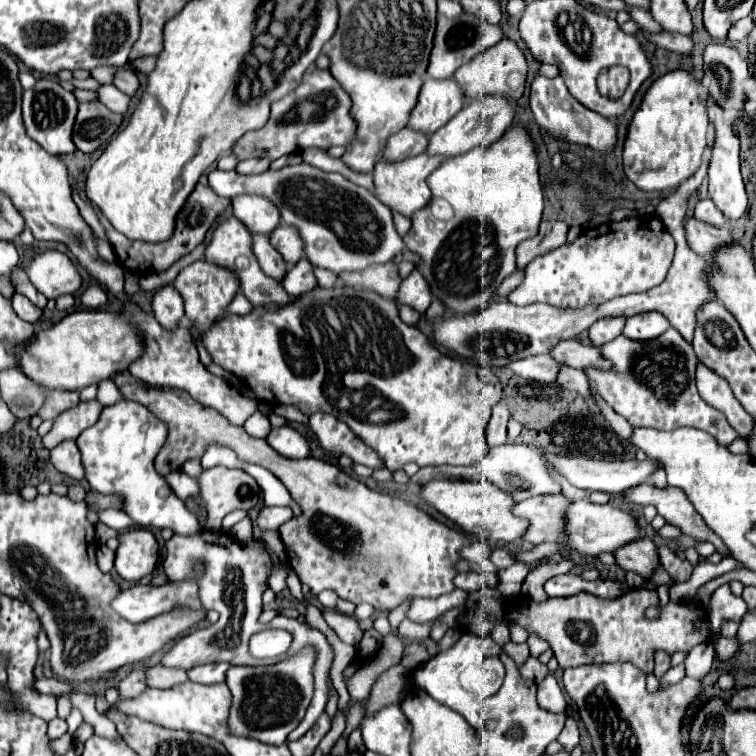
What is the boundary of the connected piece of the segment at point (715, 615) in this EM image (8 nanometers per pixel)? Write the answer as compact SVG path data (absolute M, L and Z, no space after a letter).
M722 584L710 598L708 608L708 620L710 620L710 634L712 642L714 638L720 638L720 624L724 622L742 622L746 614L746 602L730 592L730 584Z

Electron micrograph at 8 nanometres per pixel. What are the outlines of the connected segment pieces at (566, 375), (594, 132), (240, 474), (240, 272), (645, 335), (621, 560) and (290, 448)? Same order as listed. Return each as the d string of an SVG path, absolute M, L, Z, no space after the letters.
M560 364L556 382L560 386L564 386L568 390L574 390L574 392L578 392L578 394L582 394L584 398L590 400L590 380L584 374L584 370L576 370L576 368L570 368L566 364Z
M536 76L530 86L530 108L536 116L538 126L548 130L550 134L554 134L558 140L588 146L600 156L612 152L612 148L616 144L616 124L612 120L584 108L576 98L572 98L562 76L556 76L556 78Z
M214 466L198 476L202 502L208 510L208 530L220 530L222 518L232 510L250 510L258 504L260 488L244 470Z
M230 216L226 222L222 222L214 234L212 234L212 240L210 244L206 246L206 254L204 254L204 260L210 262L210 264L216 264L216 266L224 266L228 270L232 270L236 276L238 276L238 282L240 282L240 292L248 298L248 302L252 306L260 306L260 304L268 304L268 302L274 302L274 304L288 304L290 302L290 296L286 294L286 290L282 288L280 282L272 280L270 276L266 276L262 272L262 268L258 266L258 260L252 252L252 236L250 232L244 228L244 224L240 224L234 216Z
M648 312L644 316L630 316L624 324L624 336L630 340L654 340L656 336L664 334L670 328L668 320L658 312Z
M644 536L644 540L640 540L640 544L628 544L628 548L618 548L614 552L614 556L616 556L620 568L632 570L632 572L644 576L646 580L650 580L652 574L660 566L658 548L646 536Z
M282 426L282 428L274 428L270 432L270 436L266 438L266 442L282 456L286 458L308 458L310 456L310 446L304 440L302 434L298 434L294 428L290 426Z

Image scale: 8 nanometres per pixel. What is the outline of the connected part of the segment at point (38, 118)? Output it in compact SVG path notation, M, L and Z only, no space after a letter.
M42 78L36 82L32 90L24 92L22 98L22 116L26 124L26 132L32 140L36 140L46 152L54 156L70 154L76 150L72 142L72 128L78 112L78 100L72 92L66 92L58 80L54 78Z

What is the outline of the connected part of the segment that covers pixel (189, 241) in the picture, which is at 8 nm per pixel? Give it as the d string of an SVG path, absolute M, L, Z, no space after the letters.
M196 184L194 192L188 196L182 212L178 214L176 218L176 230L172 234L170 240L166 242L158 242L158 244L148 244L148 242L140 242L140 252L136 250L136 242L128 240L124 234L118 234L114 228L110 228L108 220L100 218L100 222L104 224L106 228L106 234L110 238L110 244L114 246L114 252L118 256L118 262L120 266L124 266L126 270L130 272L136 272L140 276L146 276L146 274L158 274L158 272L164 272L166 268L170 268L176 260L180 260L182 256L190 254L202 240L204 240L204 234L208 232L208 228L212 226L212 222L230 206L230 200L228 198L220 198L218 194L212 192L210 186L204 186L204 184Z

